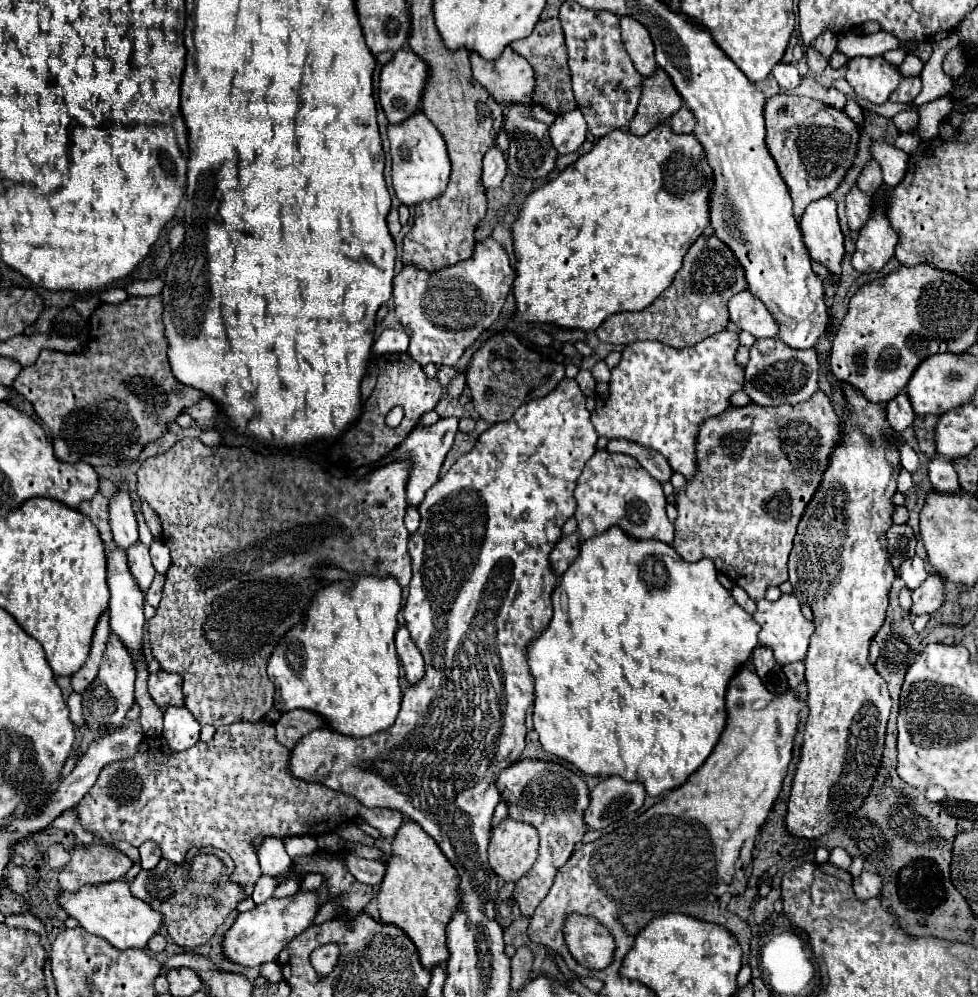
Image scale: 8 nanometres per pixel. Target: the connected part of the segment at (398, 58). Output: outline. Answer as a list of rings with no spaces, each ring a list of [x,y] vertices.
[[[399,50],[393,54],[393,58],[381,68],[379,74],[379,102],[381,108],[389,120],[389,124],[403,122],[415,110],[421,108],[421,94],[425,88],[425,78],[429,74],[429,68],[421,64],[421,58],[417,58],[411,50]]]

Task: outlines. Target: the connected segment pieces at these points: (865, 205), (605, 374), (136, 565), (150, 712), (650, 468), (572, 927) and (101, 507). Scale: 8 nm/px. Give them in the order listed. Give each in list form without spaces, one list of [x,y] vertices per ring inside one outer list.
[[[853,186],[845,196],[845,206],[847,206],[849,228],[859,230],[871,214],[871,196],[863,194],[857,186]]]
[[[597,362],[595,368],[591,370],[591,374],[593,374],[595,382],[609,382],[609,378],[611,378],[611,370],[605,362]]]
[[[137,542],[137,544],[129,546],[127,556],[129,556],[131,574],[135,576],[141,590],[147,592],[147,588],[151,586],[153,576],[155,576],[155,570],[153,570],[153,564],[151,564],[151,558],[149,558],[149,548],[143,542]]]
[[[135,662],[137,668],[137,682],[135,682],[135,702],[141,708],[141,716],[139,722],[143,726],[145,736],[161,736],[163,732],[163,710],[159,710],[159,706],[149,698],[147,692],[147,664],[145,662]]]
[[[613,438],[613,440],[609,440],[607,450],[609,452],[623,452],[623,454],[629,454],[629,456],[637,458],[637,462],[653,478],[657,478],[659,482],[667,482],[671,478],[671,466],[669,466],[669,462],[659,452],[655,452],[651,448],[639,446],[635,442],[629,442],[629,440],[623,440],[623,438]]]
[[[567,914],[563,934],[569,952],[581,966],[603,970],[613,962],[613,952],[617,948],[615,940],[601,922],[595,922],[593,916]]]
[[[97,494],[97,496],[93,496],[91,500],[83,502],[83,504],[79,506],[79,512],[85,514],[89,520],[93,520],[93,524],[97,526],[97,530],[99,530],[99,534],[101,534],[103,544],[105,544],[105,546],[107,546],[107,544],[113,546],[113,536],[109,534],[109,510],[107,510],[107,498],[101,496],[101,494]]]

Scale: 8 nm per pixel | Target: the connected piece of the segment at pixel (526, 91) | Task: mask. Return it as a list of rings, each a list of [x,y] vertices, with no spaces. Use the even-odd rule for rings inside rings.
[[[509,46],[503,50],[497,62],[485,62],[471,54],[473,78],[503,106],[511,102],[531,104],[531,92],[535,86],[533,68],[527,60],[515,54]]]

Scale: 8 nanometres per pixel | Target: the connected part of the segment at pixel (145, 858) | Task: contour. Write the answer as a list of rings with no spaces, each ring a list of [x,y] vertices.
[[[145,842],[145,846],[139,846],[139,852],[141,852],[143,870],[153,870],[157,866],[157,862],[161,860],[161,850],[157,850],[157,846],[153,846],[153,842]]]

